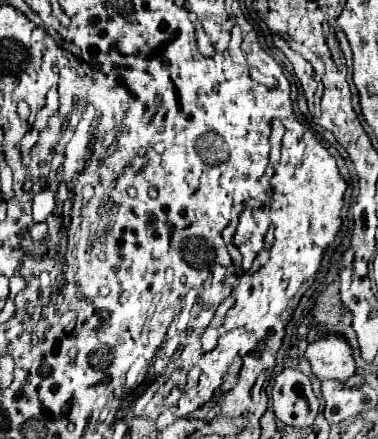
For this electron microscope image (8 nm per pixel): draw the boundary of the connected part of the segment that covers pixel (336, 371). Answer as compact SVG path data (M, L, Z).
M323 336L307 348L307 360L311 364L313 374L325 380L345 382L355 374L355 362L351 356L349 344L341 336Z

